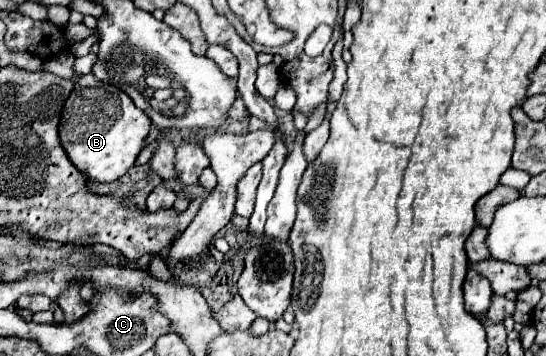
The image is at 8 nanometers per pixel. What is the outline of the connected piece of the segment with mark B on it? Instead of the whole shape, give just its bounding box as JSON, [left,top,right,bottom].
[58,73,150,183]

